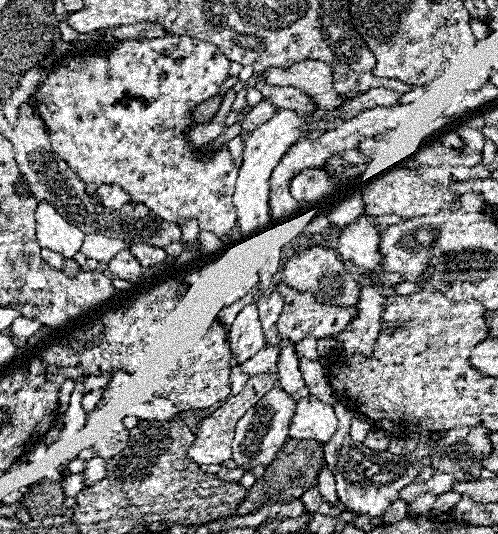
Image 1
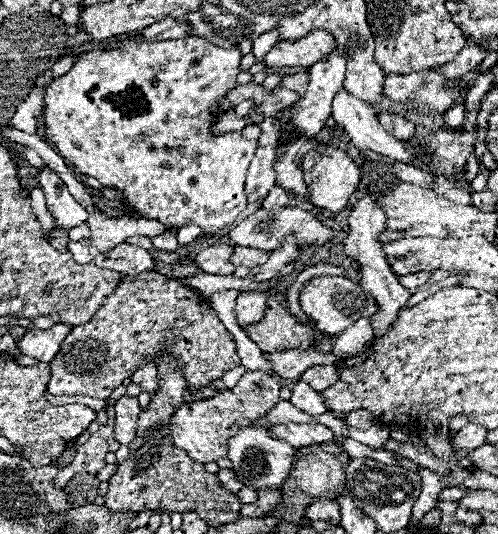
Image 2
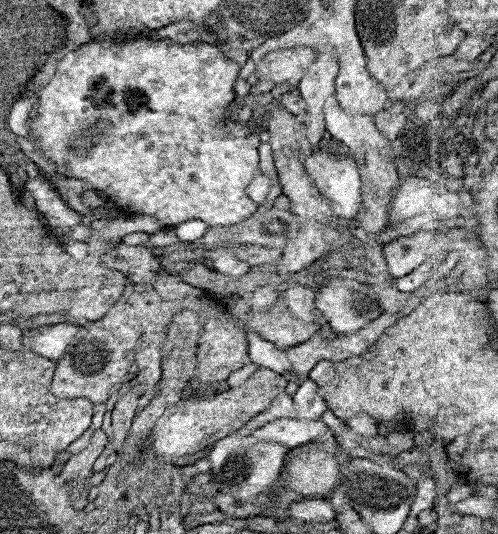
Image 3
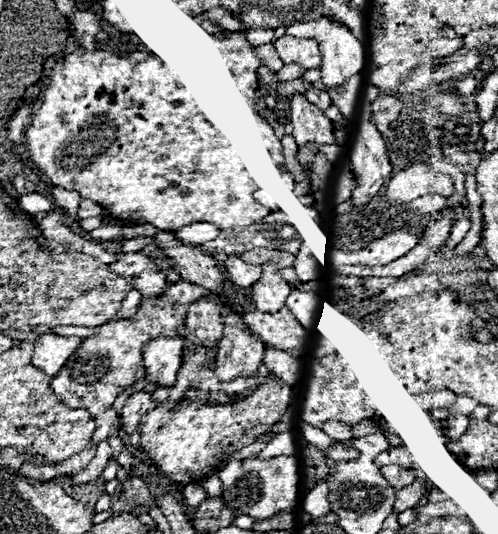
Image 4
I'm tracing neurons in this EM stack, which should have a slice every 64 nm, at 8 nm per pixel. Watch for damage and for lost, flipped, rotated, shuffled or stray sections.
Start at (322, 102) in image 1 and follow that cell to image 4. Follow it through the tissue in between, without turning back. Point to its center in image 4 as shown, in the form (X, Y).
(307, 53)

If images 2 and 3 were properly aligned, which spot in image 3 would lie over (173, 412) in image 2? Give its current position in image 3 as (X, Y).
(166, 417)

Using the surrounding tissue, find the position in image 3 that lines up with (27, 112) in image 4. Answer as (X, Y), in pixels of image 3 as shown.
(23, 106)

